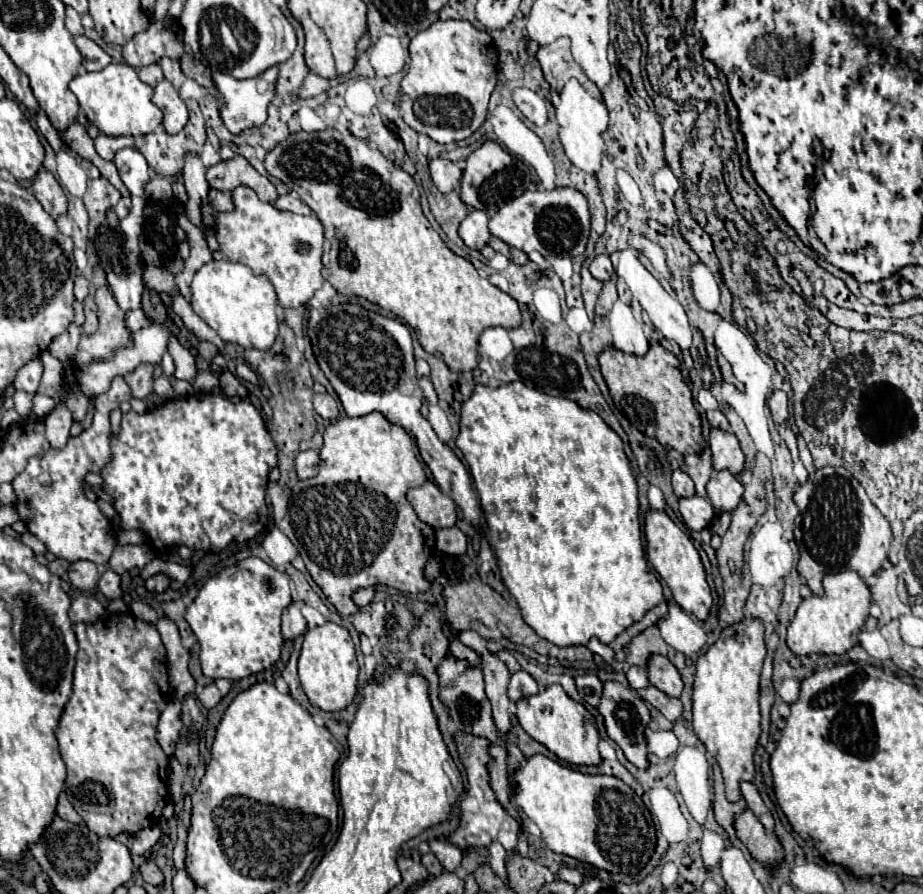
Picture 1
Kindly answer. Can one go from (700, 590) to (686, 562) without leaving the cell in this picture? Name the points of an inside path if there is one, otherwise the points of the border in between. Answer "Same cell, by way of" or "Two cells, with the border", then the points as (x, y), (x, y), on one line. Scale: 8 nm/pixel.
Same cell, by way of (683, 579)

